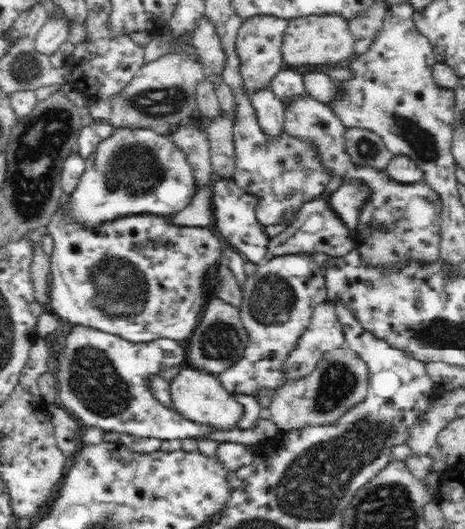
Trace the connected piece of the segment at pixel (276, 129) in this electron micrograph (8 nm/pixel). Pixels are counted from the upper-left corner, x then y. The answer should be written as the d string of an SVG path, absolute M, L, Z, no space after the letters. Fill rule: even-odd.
M269 88L250 96L254 115L262 133L269 139L278 139L284 134L285 102L276 97Z

